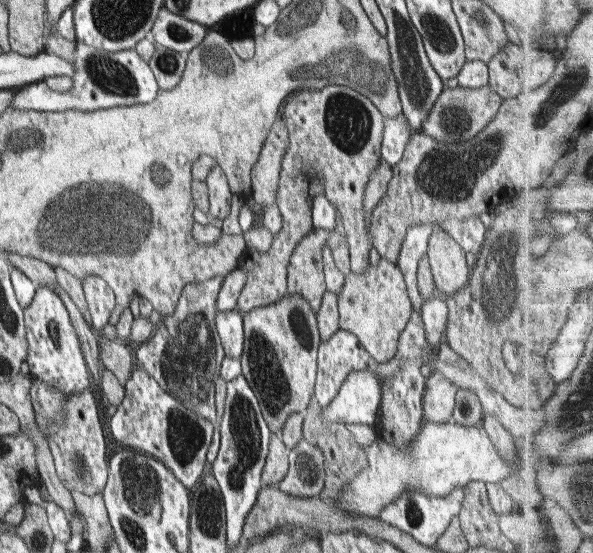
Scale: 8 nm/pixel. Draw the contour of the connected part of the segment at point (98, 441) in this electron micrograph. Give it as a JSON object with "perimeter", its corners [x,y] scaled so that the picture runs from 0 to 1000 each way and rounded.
{"perimeter":[[[152,705],[111,714],[101,756],[81,763],[81,807],[89,825],[94,857],[116,888],[132,888],[148,897],[169,893],[177,882],[184,841],[179,823],[179,790],[165,754],[165,732]]]}

